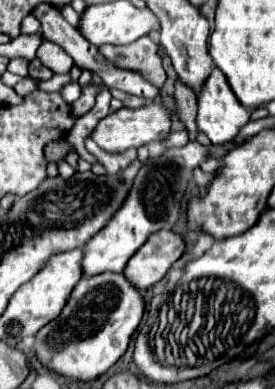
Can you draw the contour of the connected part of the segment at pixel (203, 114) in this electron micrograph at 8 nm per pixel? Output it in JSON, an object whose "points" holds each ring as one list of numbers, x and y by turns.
{"points":[[215,67,209,75,209,81,205,83,205,89,197,97,197,105,199,131,203,131,213,145,231,143,239,135,241,127,251,119,249,111,237,105,237,97,229,93,225,77,221,77,221,71]]}

